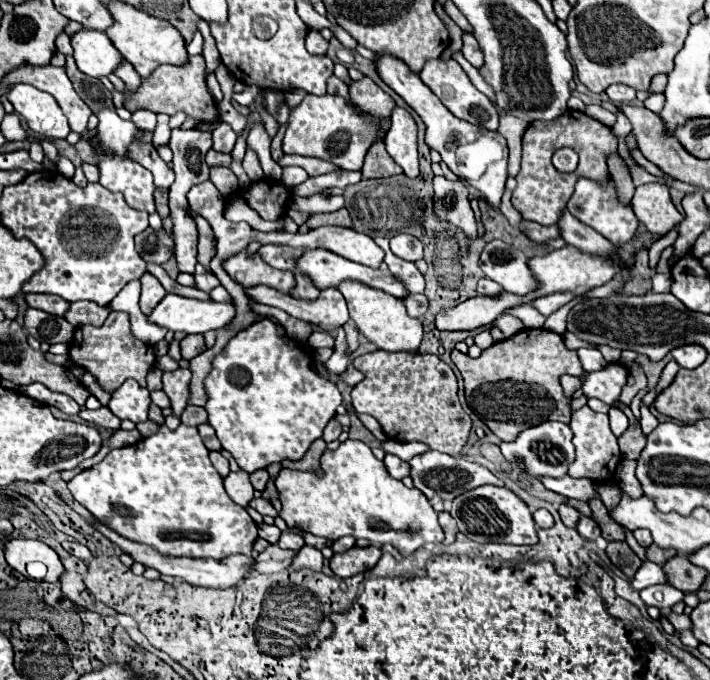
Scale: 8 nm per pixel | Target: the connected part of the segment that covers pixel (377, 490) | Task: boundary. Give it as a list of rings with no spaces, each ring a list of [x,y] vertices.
[[[346,440],[336,450],[324,450],[320,464],[324,470],[322,478],[314,476],[312,472],[300,472],[290,468],[282,468],[278,472],[274,484],[280,492],[282,502],[280,516],[286,520],[288,526],[298,526],[306,532],[312,532],[314,536],[322,536],[328,540],[352,536],[376,544],[394,544],[402,556],[410,556],[428,542],[440,544],[444,540],[444,532],[438,524],[438,512],[432,508],[430,500],[420,490],[406,488],[400,480],[392,478],[384,462],[380,462],[364,442]]]

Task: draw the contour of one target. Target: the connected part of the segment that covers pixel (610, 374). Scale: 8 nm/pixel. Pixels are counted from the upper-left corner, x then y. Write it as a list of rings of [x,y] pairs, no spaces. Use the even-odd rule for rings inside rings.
[[[612,362],[598,372],[588,372],[582,382],[582,392],[584,396],[594,396],[604,404],[612,406],[620,398],[626,382],[628,382],[626,366],[620,362]]]

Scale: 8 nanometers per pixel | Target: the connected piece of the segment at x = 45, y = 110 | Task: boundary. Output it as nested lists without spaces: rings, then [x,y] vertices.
[[[16,84],[8,92],[8,100],[14,110],[28,122],[30,130],[44,138],[66,138],[70,132],[68,120],[62,114],[58,102],[30,84]]]

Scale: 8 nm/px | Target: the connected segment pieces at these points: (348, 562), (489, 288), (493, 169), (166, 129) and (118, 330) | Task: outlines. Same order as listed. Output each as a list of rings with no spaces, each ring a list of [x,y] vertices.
[[[366,546],[366,548],[350,548],[348,552],[334,554],[330,558],[330,568],[338,578],[350,578],[360,572],[368,572],[378,560],[382,552],[378,546]]]
[[[482,278],[482,280],[478,282],[478,294],[484,294],[484,296],[496,296],[496,294],[500,294],[500,292],[502,292],[502,288],[500,288],[496,282],[488,280],[488,278]]]
[[[378,56],[376,68],[380,78],[396,92],[400,94],[406,104],[422,118],[426,124],[426,144],[440,152],[446,166],[462,180],[466,180],[472,188],[480,190],[480,194],[488,200],[490,206],[498,208],[500,198],[504,194],[506,184],[506,162],[508,162],[508,148],[506,140],[498,132],[484,130],[480,126],[472,126],[470,122],[464,122],[448,112],[448,108],[430,92],[430,88],[418,78],[418,74],[412,74],[410,68],[396,60],[394,56]]]
[[[160,114],[160,116],[158,116],[158,126],[156,126],[156,130],[154,130],[154,140],[152,140],[154,146],[166,144],[166,142],[170,140],[170,126],[168,126],[168,120],[170,120],[170,116],[166,116],[166,114]]]
[[[112,310],[100,328],[80,326],[76,330],[74,340],[70,342],[70,360],[74,364],[78,364],[80,368],[88,370],[96,378],[96,382],[106,392],[112,394],[128,378],[134,378],[138,384],[146,386],[146,374],[154,366],[156,354],[154,354],[154,348],[150,344],[144,344],[142,340],[132,336],[128,314]]]

